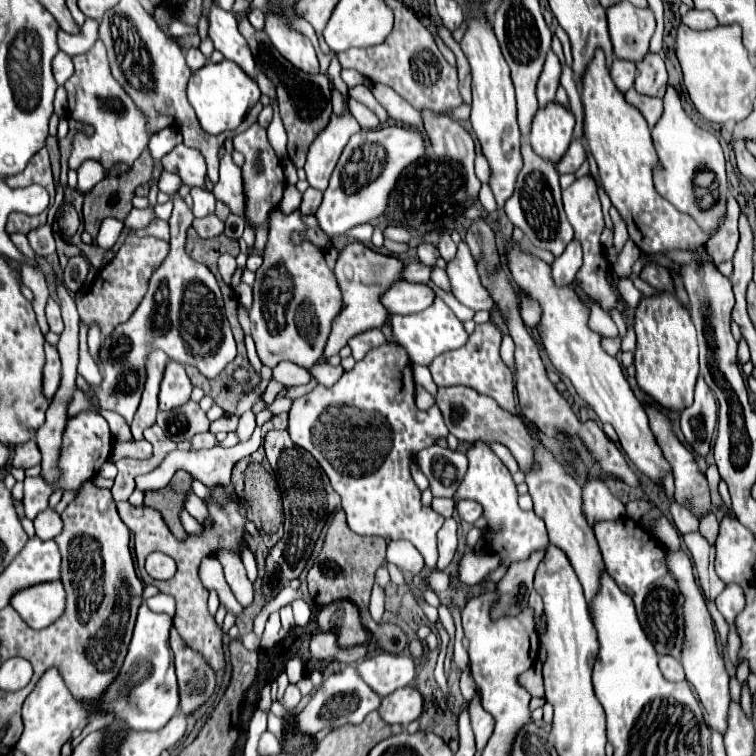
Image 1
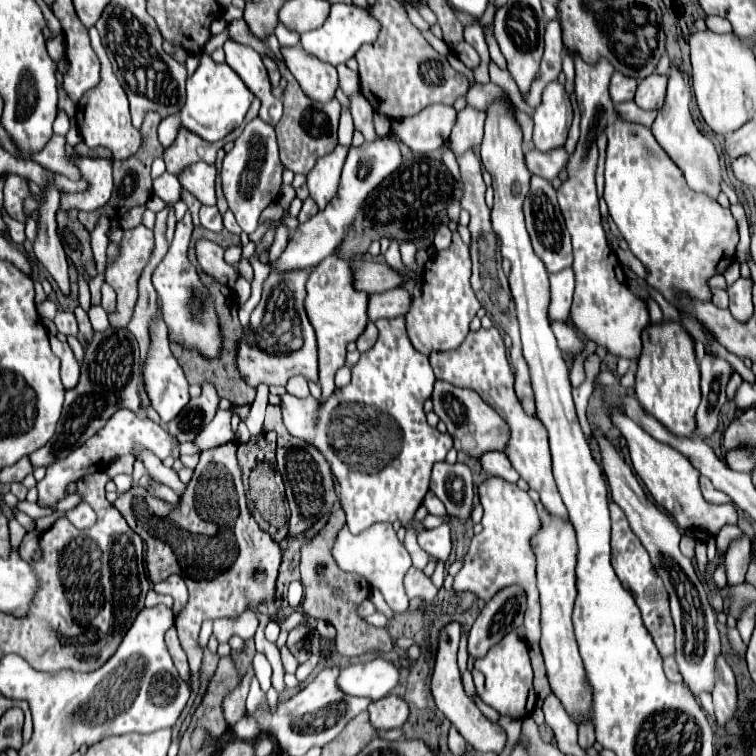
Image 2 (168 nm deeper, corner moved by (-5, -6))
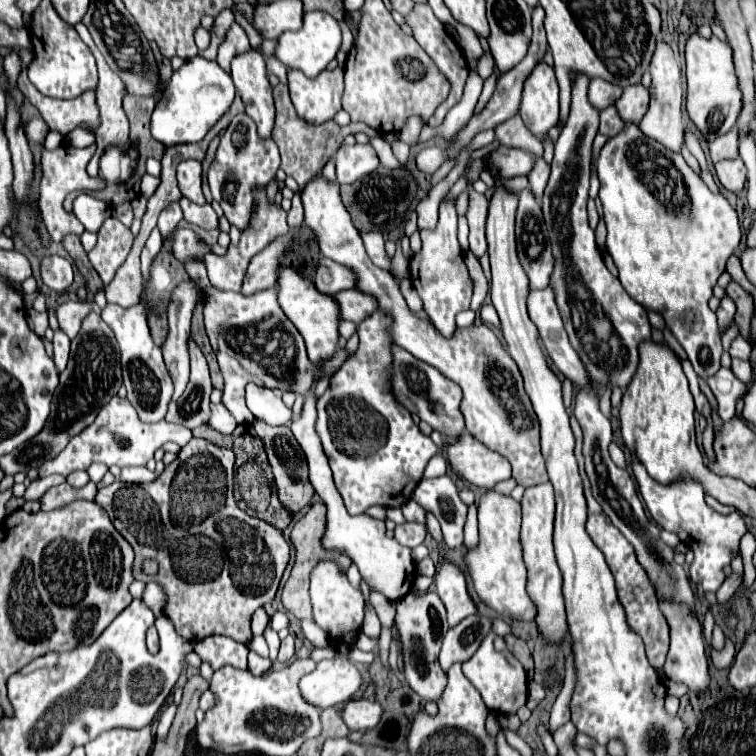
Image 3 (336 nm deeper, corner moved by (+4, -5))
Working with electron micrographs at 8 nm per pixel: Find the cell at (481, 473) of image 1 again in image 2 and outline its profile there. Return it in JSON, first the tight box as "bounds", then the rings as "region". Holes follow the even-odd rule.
{"bounds":[452,477,541,639],"region":[[[490,477],[486,479],[480,489],[480,503],[484,507],[484,517],[482,517],[482,533],[480,535],[474,535],[472,537],[472,543],[470,543],[470,549],[468,553],[464,555],[464,565],[462,569],[454,575],[454,581],[452,581],[452,589],[454,591],[472,591],[474,595],[478,595],[480,599],[484,601],[490,601],[498,591],[502,591],[504,587],[510,587],[510,585],[518,585],[524,589],[526,593],[526,615],[524,615],[524,628],[525,639],[538,639],[541,637],[540,626],[540,603],[538,603],[538,589],[536,589],[536,557],[530,549],[530,537],[534,535],[534,531],[540,529],[540,519],[538,519],[538,513],[536,513],[536,505],[534,501],[526,495],[526,491],[520,491],[518,485],[514,483],[506,483],[504,479],[496,479],[496,477]]]}

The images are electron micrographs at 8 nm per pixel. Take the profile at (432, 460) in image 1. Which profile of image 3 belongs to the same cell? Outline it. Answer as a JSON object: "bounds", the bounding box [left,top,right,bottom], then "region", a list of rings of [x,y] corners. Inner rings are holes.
{"bounds":[413,476,467,548],"region":[[[439,476],[421,480],[413,492],[413,500],[437,516],[449,548],[459,548],[463,544],[467,506],[461,502],[459,488],[453,478]]]}

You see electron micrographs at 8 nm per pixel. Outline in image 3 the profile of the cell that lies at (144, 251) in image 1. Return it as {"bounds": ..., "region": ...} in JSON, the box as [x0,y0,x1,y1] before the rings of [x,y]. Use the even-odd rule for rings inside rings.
{"bounds":[89,218,133,286],"region":[[[107,218],[97,232],[99,240],[97,246],[89,252],[89,260],[97,274],[103,280],[103,286],[109,286],[115,272],[119,266],[125,262],[131,244],[133,244],[133,234],[127,226],[123,226],[117,218]]]}

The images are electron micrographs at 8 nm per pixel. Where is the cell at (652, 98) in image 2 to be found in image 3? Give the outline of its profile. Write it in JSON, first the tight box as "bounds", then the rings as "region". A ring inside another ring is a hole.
{"bounds":[615,84,649,124],"region":[[[633,84],[623,90],[623,96],[615,102],[621,118],[631,124],[639,124],[649,108],[649,90],[643,84]]]}

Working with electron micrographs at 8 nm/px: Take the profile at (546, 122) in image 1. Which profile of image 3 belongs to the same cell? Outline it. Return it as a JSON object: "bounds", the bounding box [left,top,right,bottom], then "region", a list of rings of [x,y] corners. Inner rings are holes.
{"bounds":[519,62,559,136],"region":[[[545,62],[537,64],[523,88],[519,110],[527,130],[533,136],[545,136],[559,120],[559,86],[555,72]]]}

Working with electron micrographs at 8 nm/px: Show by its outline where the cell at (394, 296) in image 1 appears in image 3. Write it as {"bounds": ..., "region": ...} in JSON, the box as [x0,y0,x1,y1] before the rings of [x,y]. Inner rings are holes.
{"bounds":[335,290,379,324],"region":[[[343,290],[335,294],[339,306],[341,306],[341,318],[351,320],[355,324],[363,322],[367,316],[379,310],[377,298],[371,294],[363,294],[361,290]]]}

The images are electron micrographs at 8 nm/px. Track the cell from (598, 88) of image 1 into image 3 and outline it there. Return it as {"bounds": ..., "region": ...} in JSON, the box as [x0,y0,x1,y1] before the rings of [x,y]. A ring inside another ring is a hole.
{"bounds":[597,124,741,382],"region":[[[629,124],[623,132],[619,132],[617,136],[609,138],[607,144],[601,150],[601,156],[597,160],[597,174],[599,174],[599,182],[601,182],[601,190],[599,190],[599,200],[603,204],[603,218],[607,224],[607,250],[613,256],[613,262],[619,270],[619,280],[623,284],[623,288],[627,290],[627,294],[637,300],[645,310],[655,310],[665,318],[665,324],[673,330],[673,334],[677,336],[679,344],[685,348],[695,372],[699,378],[703,378],[705,382],[717,374],[717,370],[721,368],[719,360],[721,360],[721,334],[719,334],[719,324],[717,324],[717,316],[715,312],[709,310],[707,302],[713,296],[713,286],[717,284],[717,278],[725,272],[725,262],[727,258],[737,250],[739,240],[741,240],[741,226],[737,222],[737,212],[731,208],[731,204],[725,200],[723,194],[713,194],[705,182],[687,166],[687,162],[683,160],[681,154],[673,154],[671,150],[663,148],[659,142],[647,138],[635,124]]]}

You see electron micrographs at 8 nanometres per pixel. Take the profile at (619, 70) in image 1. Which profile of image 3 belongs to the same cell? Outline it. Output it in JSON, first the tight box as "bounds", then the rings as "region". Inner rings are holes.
{"bounds":[589,78,623,110],"region":[[[593,78],[591,84],[589,84],[589,102],[595,108],[603,110],[603,108],[615,104],[617,98],[621,98],[621,92],[623,90],[617,84],[609,84],[609,82],[601,80],[601,78]]]}

